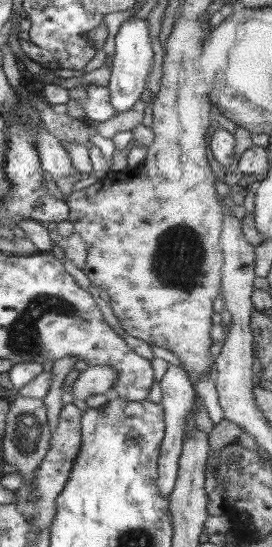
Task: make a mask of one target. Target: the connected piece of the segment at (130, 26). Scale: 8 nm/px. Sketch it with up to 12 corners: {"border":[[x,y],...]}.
{"border":[[145,19],[115,36],[111,102],[129,112],[147,90],[153,44]]}

